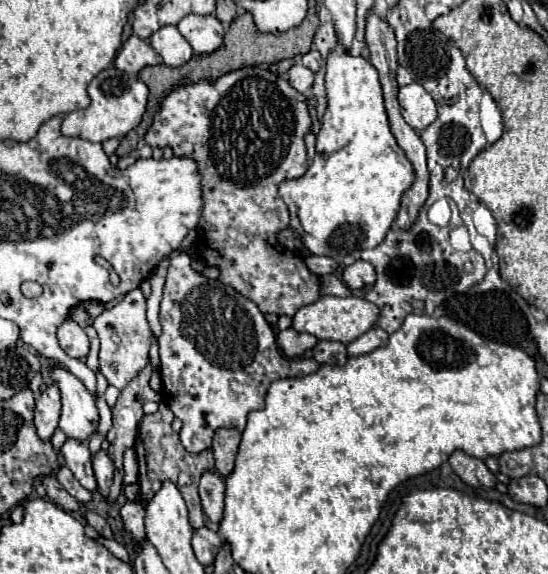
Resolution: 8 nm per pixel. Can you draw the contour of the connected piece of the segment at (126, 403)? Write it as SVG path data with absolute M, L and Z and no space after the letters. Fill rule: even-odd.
M146 365L146 367L130 381L130 385L126 385L126 387L122 389L122 393L120 393L120 397L118 397L118 403L116 403L116 407L112 409L112 429L106 433L106 439L108 439L110 443L108 452L114 461L115 471L112 487L110 487L110 495L108 495L108 501L116 501L118 495L122 493L122 487L124 487L124 483L122 483L122 477L124 477L122 453L124 453L124 449L126 449L128 445L134 445L134 441L136 441L136 437L138 437L140 419L142 419L142 415L144 415L142 405L144 405L144 402L146 401L162 400L162 394L150 389L150 375L152 375L152 365Z

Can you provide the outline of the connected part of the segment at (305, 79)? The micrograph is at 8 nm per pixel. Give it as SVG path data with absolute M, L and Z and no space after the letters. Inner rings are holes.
M292 65L288 71L288 81L294 89L298 89L300 93L306 93L314 83L314 73L304 65Z

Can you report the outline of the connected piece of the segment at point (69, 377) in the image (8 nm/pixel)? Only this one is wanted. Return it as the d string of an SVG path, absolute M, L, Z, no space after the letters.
M56 363L48 369L48 373L62 395L60 429L66 433L66 437L86 441L98 427L98 409L94 397L66 367Z

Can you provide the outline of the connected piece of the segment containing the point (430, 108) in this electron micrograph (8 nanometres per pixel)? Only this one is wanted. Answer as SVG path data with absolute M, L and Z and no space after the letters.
M410 83L410 85L400 87L398 103L400 103L404 121L418 133L436 119L434 99L420 83Z

